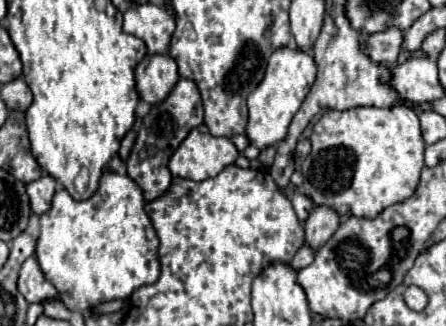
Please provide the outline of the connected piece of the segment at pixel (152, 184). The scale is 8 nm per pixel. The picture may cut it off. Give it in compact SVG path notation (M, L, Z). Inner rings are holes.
M181 78L171 90L171 94L161 104L153 106L149 114L143 118L135 146L131 148L131 154L127 158L127 174L141 186L145 200L155 200L169 188L171 172L167 168L167 162L171 154L177 150L177 146L191 132L191 128L199 124L203 124L203 104L199 90L193 84L193 80Z

